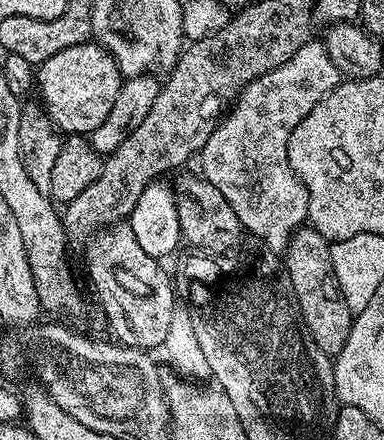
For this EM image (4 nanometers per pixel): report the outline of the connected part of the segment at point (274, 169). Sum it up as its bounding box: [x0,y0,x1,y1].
[199,41,342,251]

